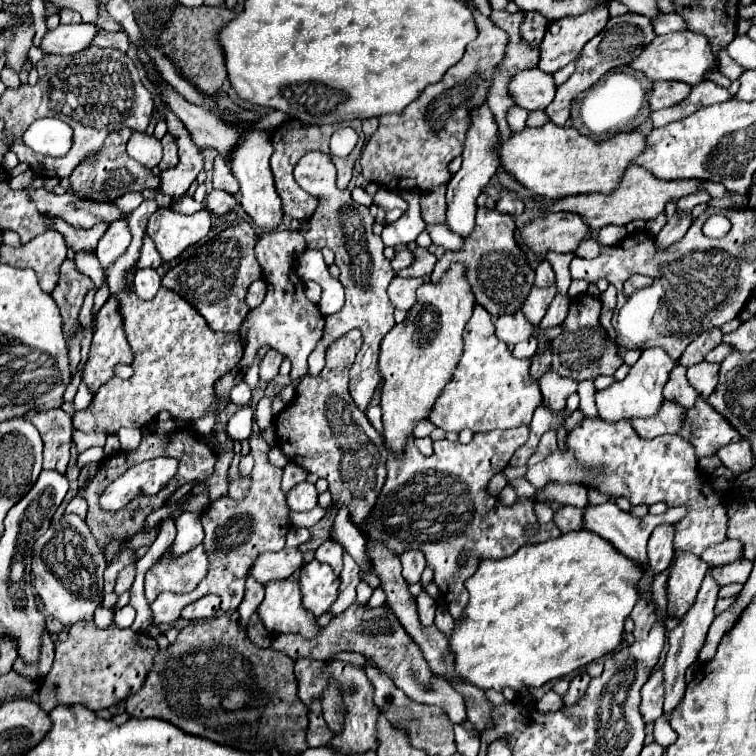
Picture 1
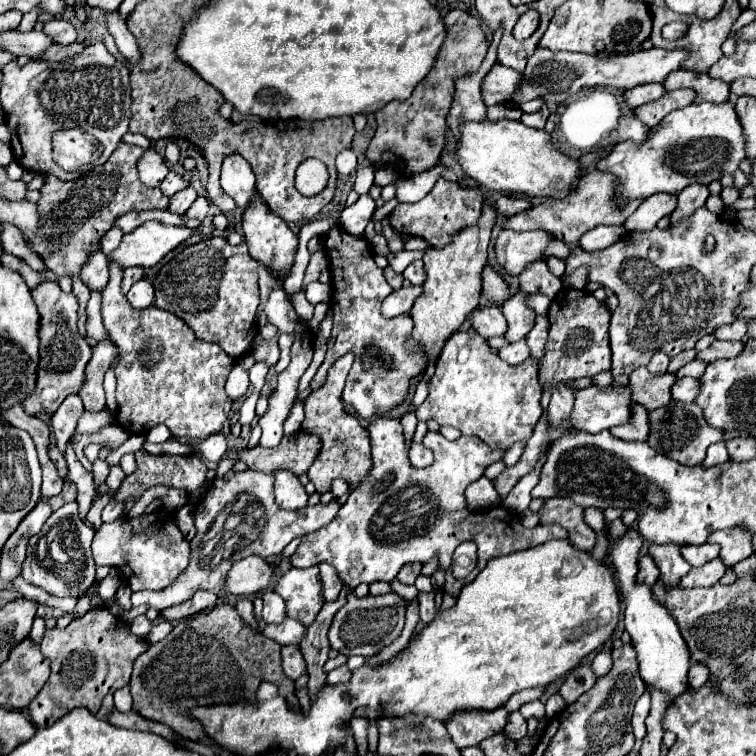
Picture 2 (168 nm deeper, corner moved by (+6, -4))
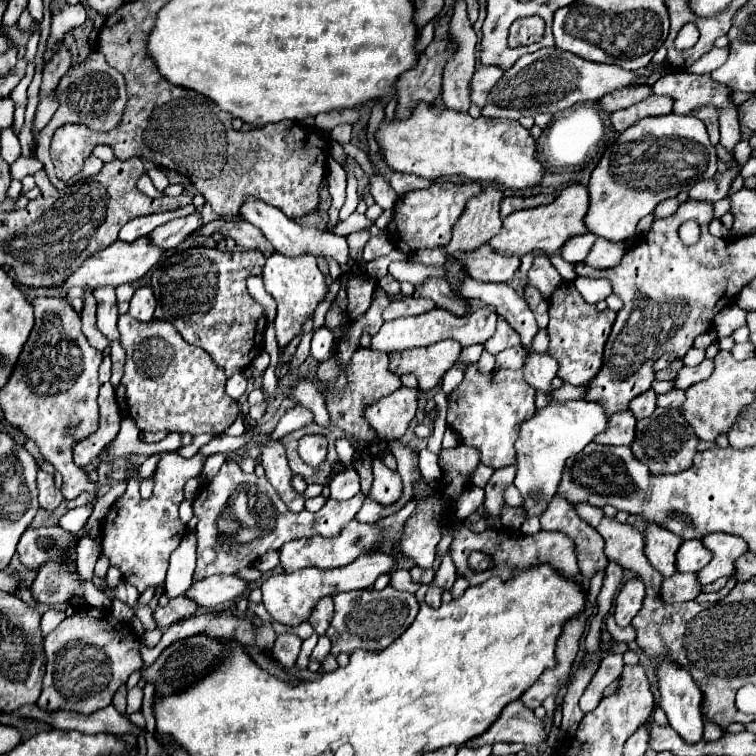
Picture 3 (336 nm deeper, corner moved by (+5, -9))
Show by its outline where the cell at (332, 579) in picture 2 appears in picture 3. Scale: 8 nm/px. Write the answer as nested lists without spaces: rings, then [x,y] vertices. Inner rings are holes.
[[[323,597],[317,603],[313,615],[309,617],[309,623],[313,625],[313,629],[315,629],[317,635],[323,635],[327,631],[329,623],[331,623],[331,617],[333,617],[333,599],[331,597]]]

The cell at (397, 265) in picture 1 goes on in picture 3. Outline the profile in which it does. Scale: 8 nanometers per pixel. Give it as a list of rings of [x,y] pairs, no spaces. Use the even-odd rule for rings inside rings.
[[[429,277],[429,281],[421,283],[415,287],[415,297],[427,297],[433,299],[437,303],[437,307],[443,307],[455,315],[465,315],[467,313],[467,301],[457,299],[451,289],[449,283],[441,277]]]

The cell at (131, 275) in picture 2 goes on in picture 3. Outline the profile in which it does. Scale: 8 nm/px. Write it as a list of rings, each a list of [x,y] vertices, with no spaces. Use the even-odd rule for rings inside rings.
[[[129,283],[129,285],[119,285],[117,287],[117,303],[119,303],[119,313],[127,313],[127,309],[129,309],[129,301],[131,301],[131,297],[133,297],[133,285]]]

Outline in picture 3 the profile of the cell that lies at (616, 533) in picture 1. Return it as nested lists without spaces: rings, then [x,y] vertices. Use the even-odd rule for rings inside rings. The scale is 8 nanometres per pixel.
[[[657,653],[651,657],[651,665],[657,675],[657,691],[659,691],[659,707],[665,711],[669,725],[687,741],[697,743],[703,735],[703,719],[701,719],[701,689],[697,689],[697,683],[693,681],[691,673],[687,669],[681,669],[669,653]]]

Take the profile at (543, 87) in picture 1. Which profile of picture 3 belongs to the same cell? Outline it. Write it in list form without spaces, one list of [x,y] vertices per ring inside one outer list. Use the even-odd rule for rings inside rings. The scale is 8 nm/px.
[[[479,65],[477,67],[473,81],[471,81],[471,89],[473,89],[471,99],[475,101],[475,105],[479,105],[479,107],[485,105],[487,95],[493,89],[495,81],[501,79],[501,73],[503,73],[501,67],[493,67],[493,65]]]

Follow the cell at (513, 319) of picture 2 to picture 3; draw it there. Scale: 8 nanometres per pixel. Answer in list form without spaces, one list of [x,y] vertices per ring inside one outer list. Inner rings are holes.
[[[499,317],[497,331],[495,331],[495,335],[489,341],[485,341],[485,349],[489,353],[497,355],[499,351],[509,349],[509,347],[517,347],[517,345],[521,345],[521,339],[517,337],[517,331],[503,317]]]

